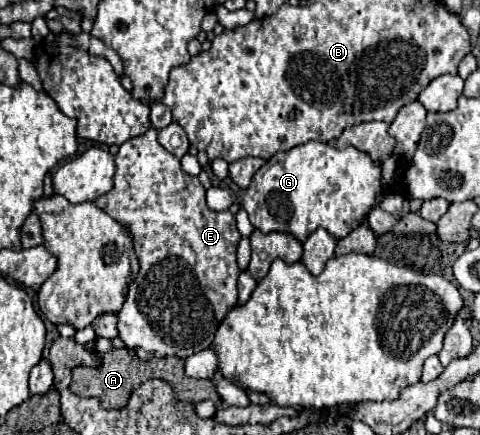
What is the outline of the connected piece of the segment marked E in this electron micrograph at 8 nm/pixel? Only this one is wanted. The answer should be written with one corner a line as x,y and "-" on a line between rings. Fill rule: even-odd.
150,128
142,136
126,140
116,154
114,188
94,202
122,228
128,230
134,242
134,252
140,264
138,276
130,282
126,302
118,316
118,338
140,360
178,356
188,358
200,350
210,348
216,326
224,314
236,306
238,292
238,262
236,248
242,234
236,228
236,218
230,210
212,212
206,206
206,190
198,176
190,176
180,168
180,160
164,150
158,142
158,130

